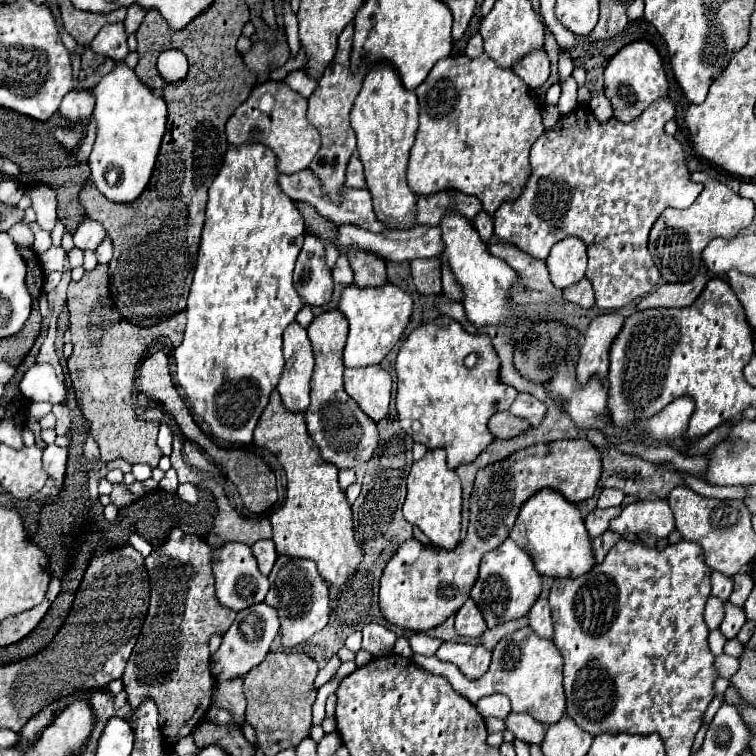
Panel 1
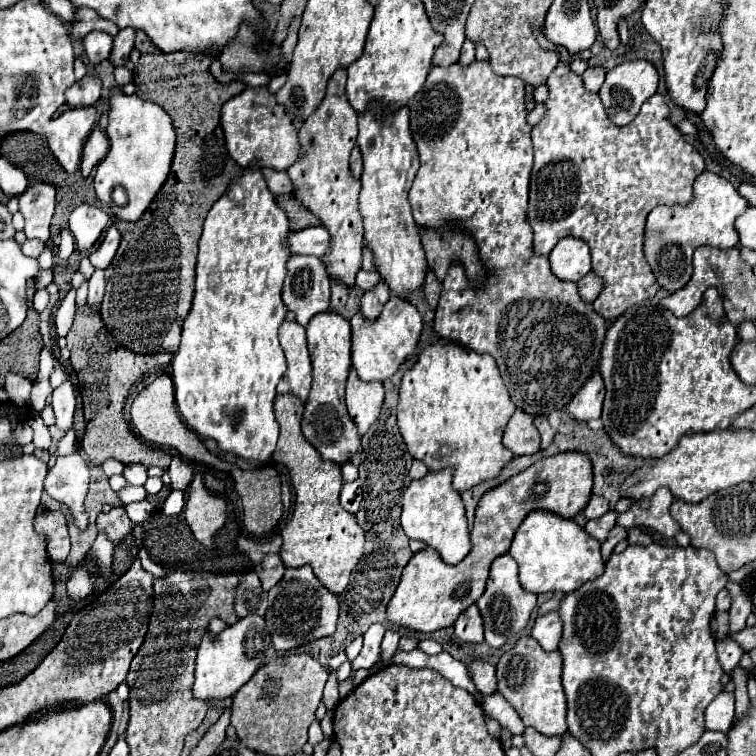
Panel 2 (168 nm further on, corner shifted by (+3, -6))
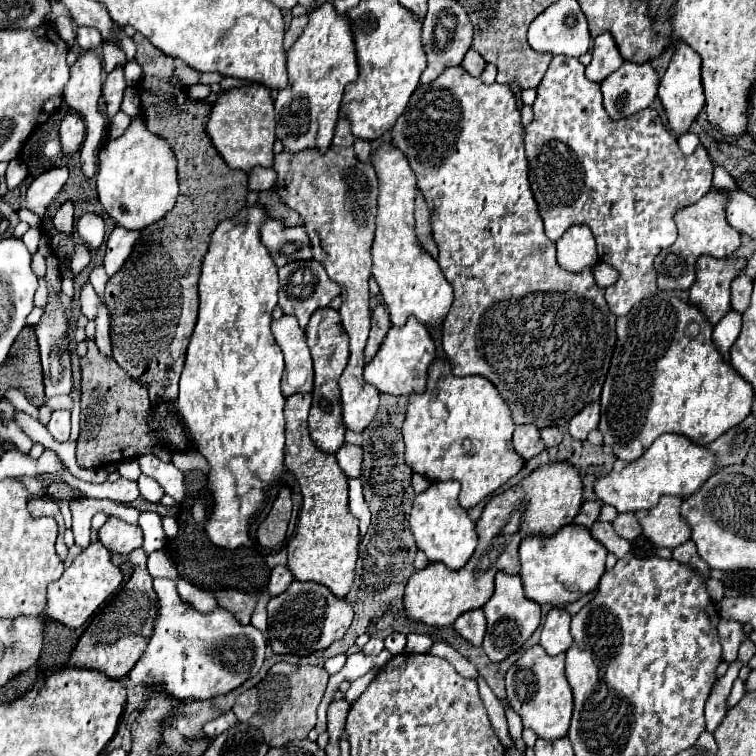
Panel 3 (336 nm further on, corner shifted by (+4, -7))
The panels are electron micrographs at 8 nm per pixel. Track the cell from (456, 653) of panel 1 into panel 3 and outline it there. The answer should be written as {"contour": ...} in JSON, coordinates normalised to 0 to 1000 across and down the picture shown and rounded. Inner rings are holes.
{"contour":[[[669,935],[669,946],[672,946],[672,962],[675,962],[675,975],[680,978],[683,991],[693,999],[696,996],[696,983],[690,980],[690,951],[685,948],[685,943],[677,935]]]}

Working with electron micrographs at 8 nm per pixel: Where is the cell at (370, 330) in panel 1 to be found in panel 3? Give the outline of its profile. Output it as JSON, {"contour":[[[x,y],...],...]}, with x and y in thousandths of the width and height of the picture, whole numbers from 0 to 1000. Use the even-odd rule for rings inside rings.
{"contour":[[[542,419],[532,435],[516,433],[505,462],[497,472],[481,485],[481,501],[495,509],[503,520],[513,522],[542,522],[542,520],[561,520],[566,488],[577,475],[577,456],[563,435],[550,419]]]}

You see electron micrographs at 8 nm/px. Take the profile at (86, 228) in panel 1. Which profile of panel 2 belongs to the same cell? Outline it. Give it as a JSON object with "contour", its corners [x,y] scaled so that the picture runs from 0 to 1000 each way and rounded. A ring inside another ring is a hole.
{"contour":[[[144,299],[142,307],[139,307],[139,315],[136,320],[128,325],[128,331],[123,331],[118,336],[118,344],[126,354],[142,354],[155,333],[155,325],[157,325],[157,317],[160,317],[160,310],[152,299]]]}

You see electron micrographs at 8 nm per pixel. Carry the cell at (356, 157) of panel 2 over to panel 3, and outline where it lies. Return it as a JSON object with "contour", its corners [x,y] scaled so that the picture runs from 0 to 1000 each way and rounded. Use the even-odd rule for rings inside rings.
{"contour":[[[471,184],[468,187],[468,200],[471,200],[471,205],[474,205],[476,213],[487,213],[489,205],[492,205],[492,192],[484,184]]]}

